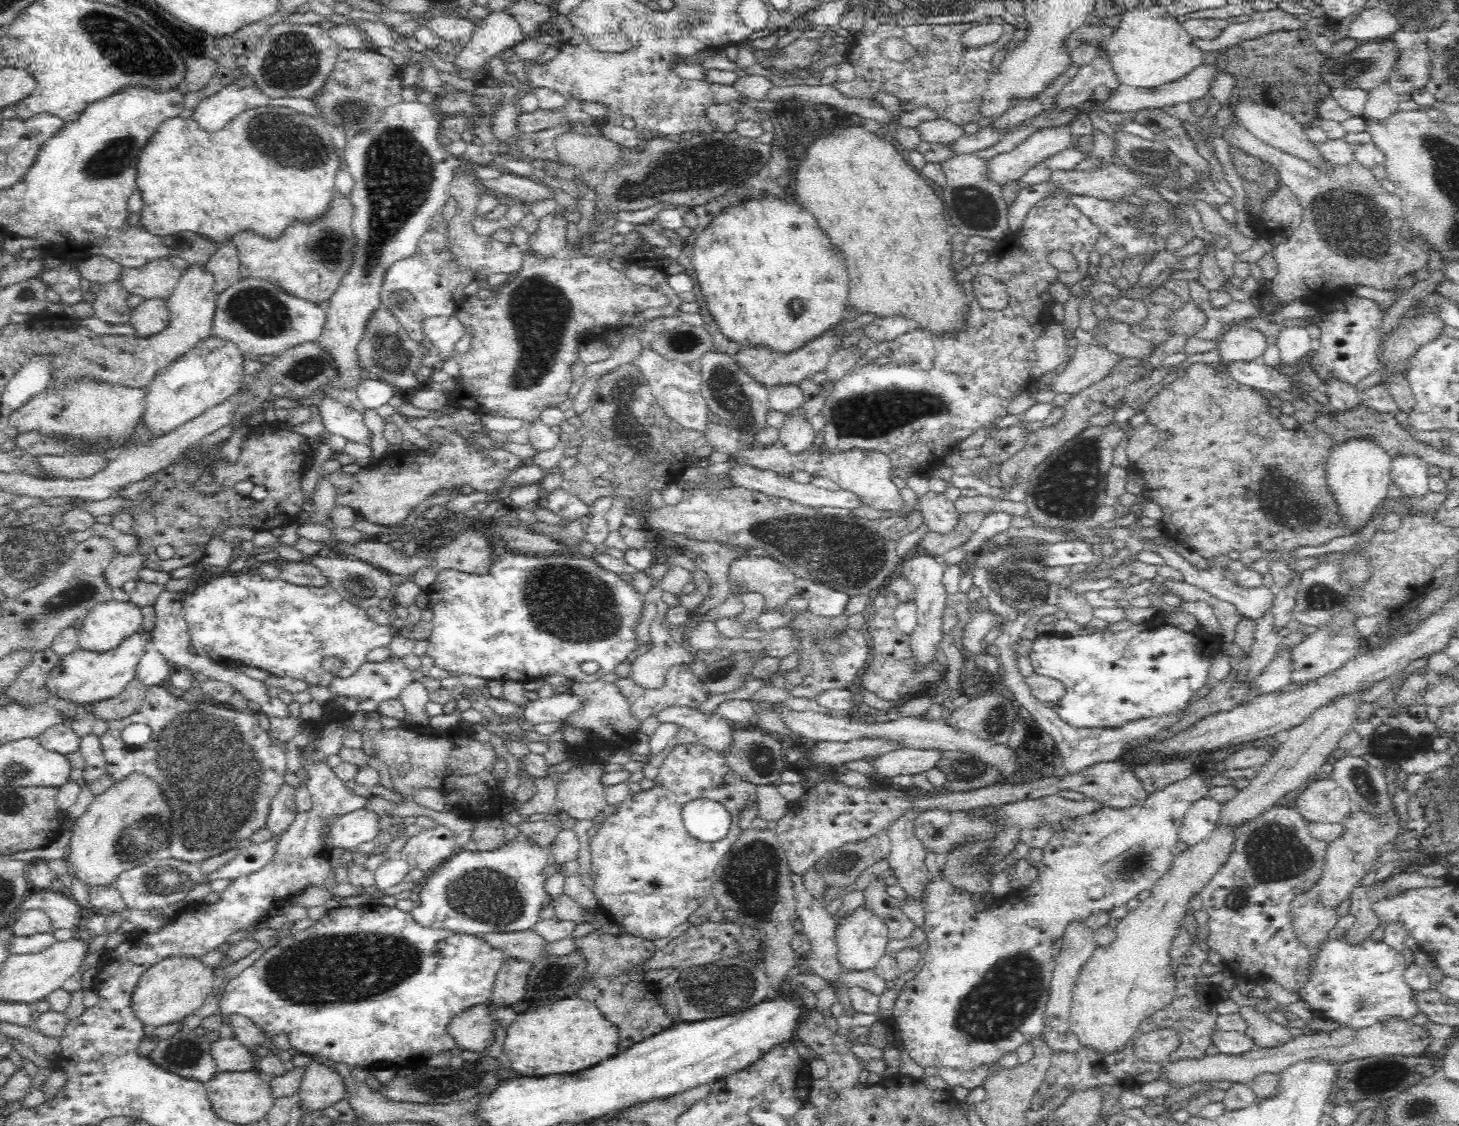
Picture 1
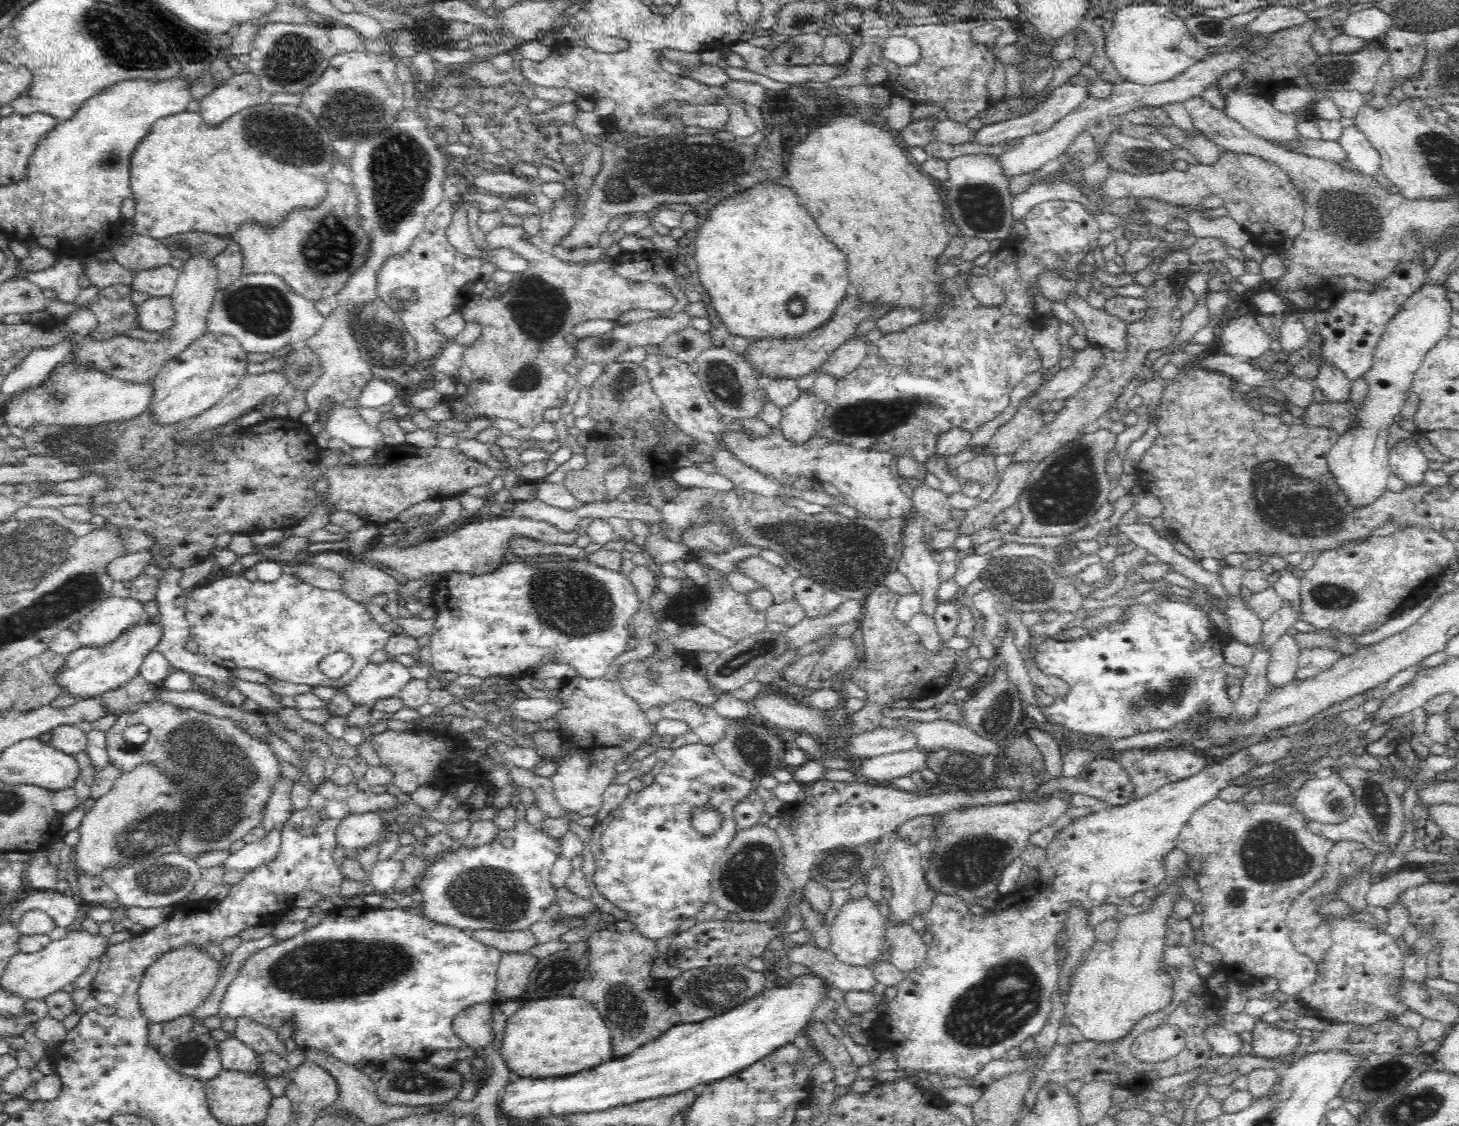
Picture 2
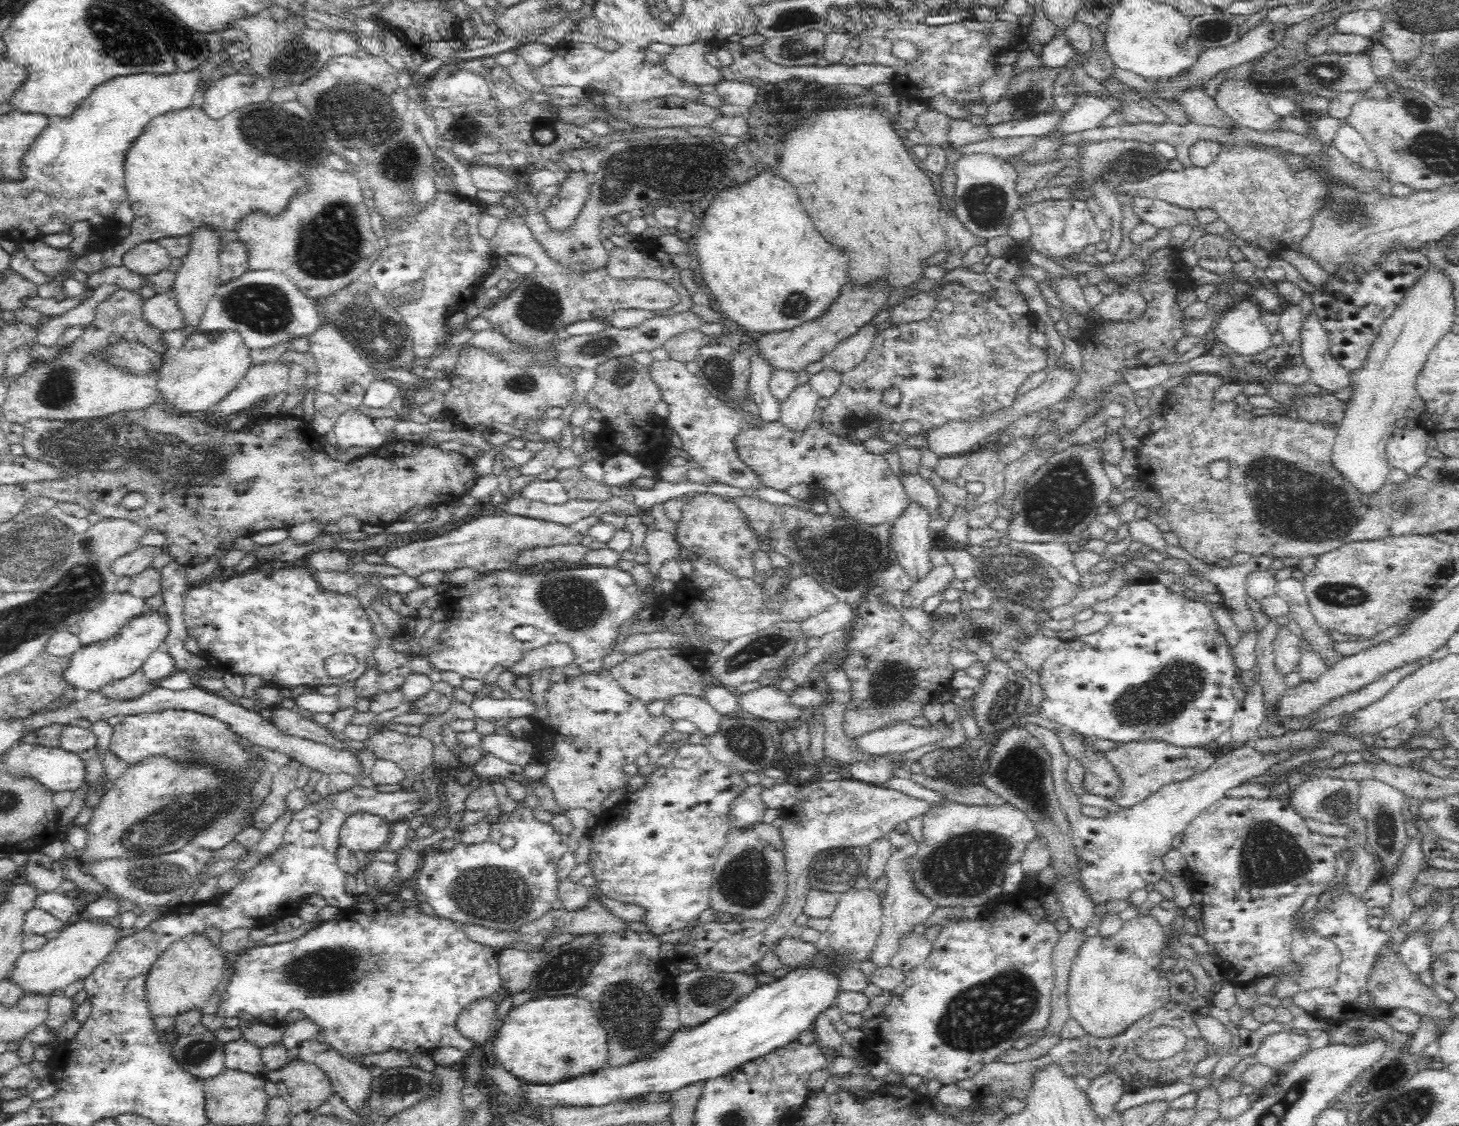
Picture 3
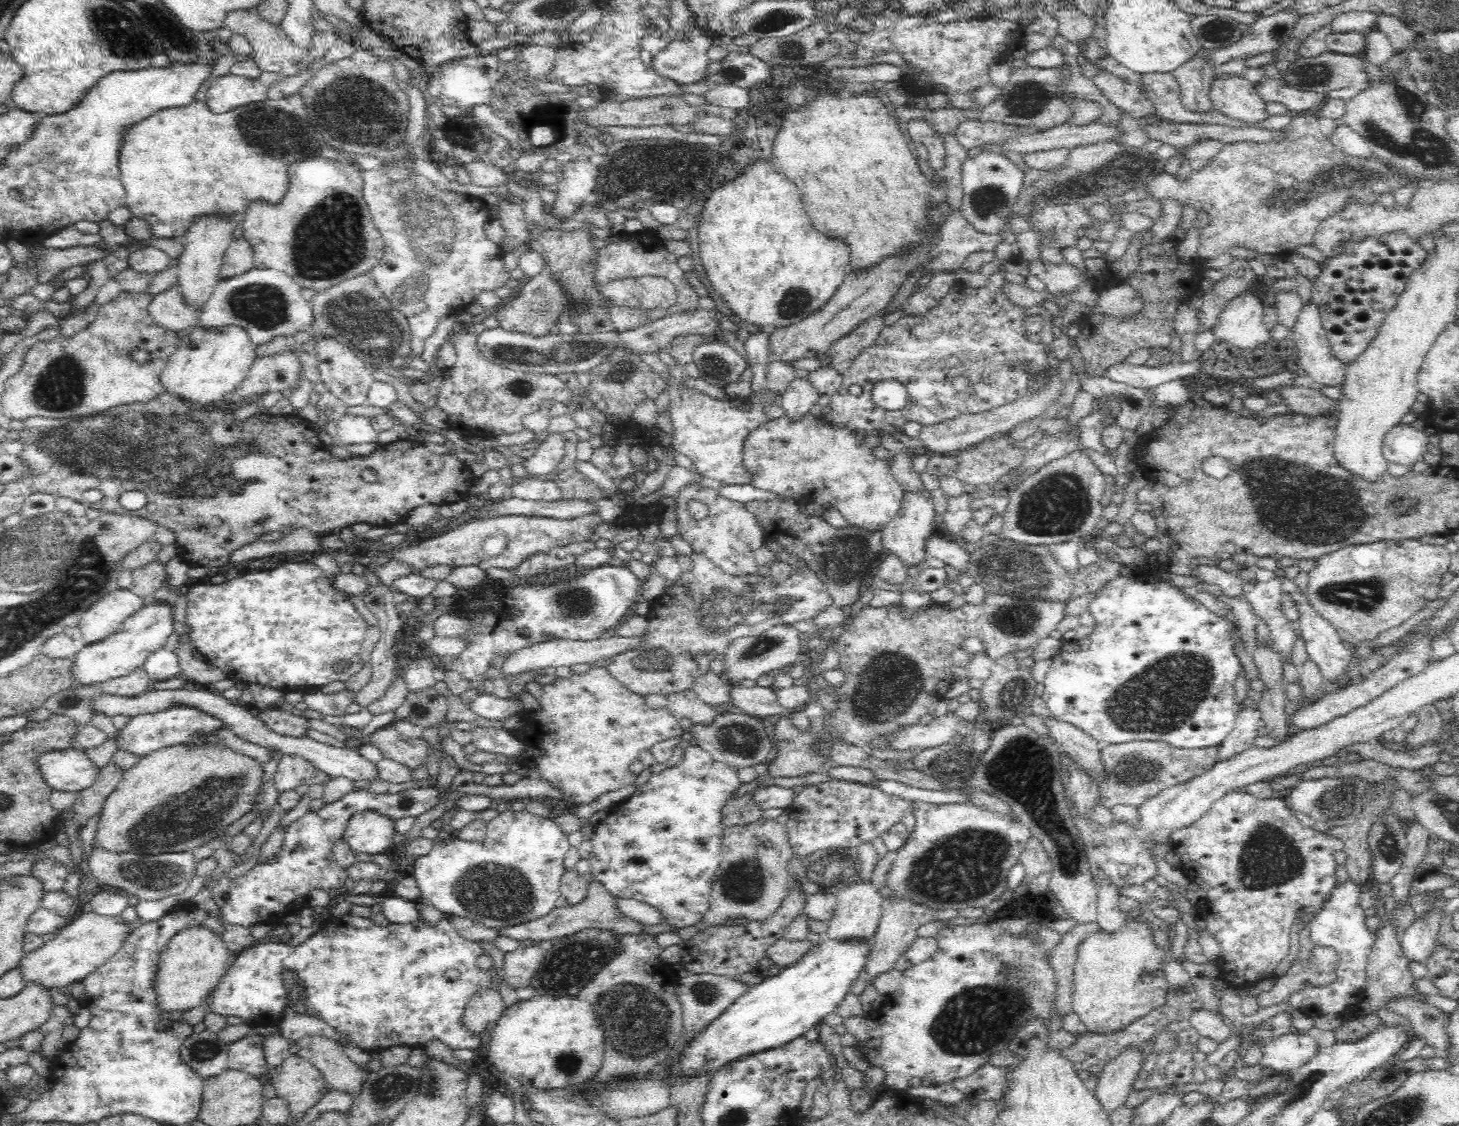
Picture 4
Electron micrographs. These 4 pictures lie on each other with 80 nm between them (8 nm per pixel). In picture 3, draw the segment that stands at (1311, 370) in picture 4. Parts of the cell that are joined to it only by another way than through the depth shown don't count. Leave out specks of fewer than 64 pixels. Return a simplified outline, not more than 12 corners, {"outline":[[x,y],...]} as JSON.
{"outline":[[1316,314],[1304,317],[1300,344],[1310,382],[1330,395],[1351,375],[1330,355]]}

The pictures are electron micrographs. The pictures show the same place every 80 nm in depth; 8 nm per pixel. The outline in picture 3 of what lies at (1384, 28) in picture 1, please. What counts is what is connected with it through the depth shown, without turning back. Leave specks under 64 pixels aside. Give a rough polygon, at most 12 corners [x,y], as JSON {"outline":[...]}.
{"outline":[[1360,9],[1336,20],[1336,32],[1371,39],[1384,26],[1379,10]]}

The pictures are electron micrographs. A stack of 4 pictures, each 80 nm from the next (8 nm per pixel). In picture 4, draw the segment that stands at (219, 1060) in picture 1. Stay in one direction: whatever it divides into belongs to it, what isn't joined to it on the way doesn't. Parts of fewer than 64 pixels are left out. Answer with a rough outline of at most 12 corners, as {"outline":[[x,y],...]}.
{"outline":[[264,1038],[227,1043],[229,1068],[265,1079]]}

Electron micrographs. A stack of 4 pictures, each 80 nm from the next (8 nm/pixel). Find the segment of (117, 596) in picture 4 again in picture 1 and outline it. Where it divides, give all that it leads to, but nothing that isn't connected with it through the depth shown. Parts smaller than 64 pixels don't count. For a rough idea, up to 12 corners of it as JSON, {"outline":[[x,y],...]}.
{"outline":[[130,602],[98,604],[82,620],[79,648],[114,650],[141,632]]}

